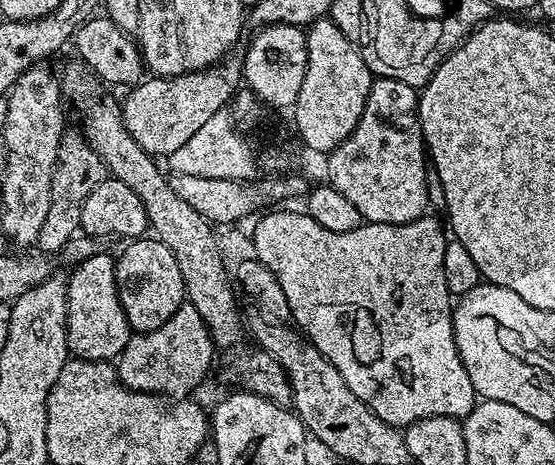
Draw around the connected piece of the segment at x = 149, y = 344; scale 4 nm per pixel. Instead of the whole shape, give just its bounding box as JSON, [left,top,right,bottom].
[116,303,216,399]

